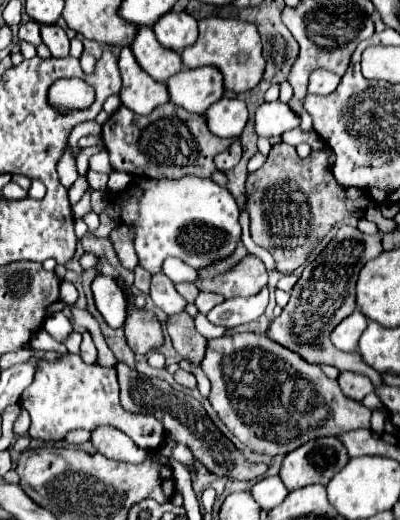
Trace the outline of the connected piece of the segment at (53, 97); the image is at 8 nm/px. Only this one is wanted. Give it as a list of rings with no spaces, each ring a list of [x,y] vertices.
[[[58,80],[48,92],[48,100],[54,108],[88,108],[94,100],[94,90],[84,80]]]

